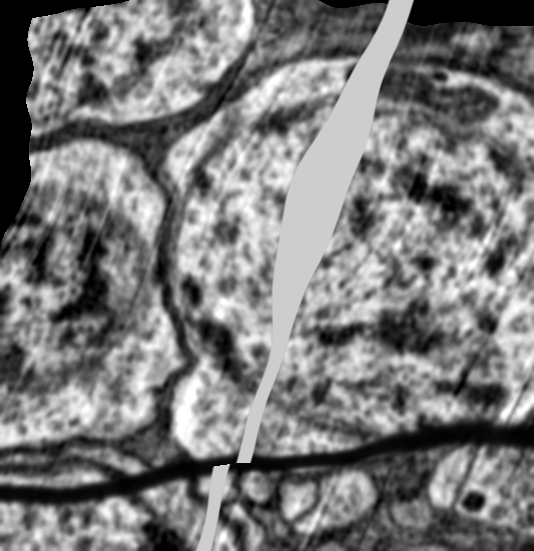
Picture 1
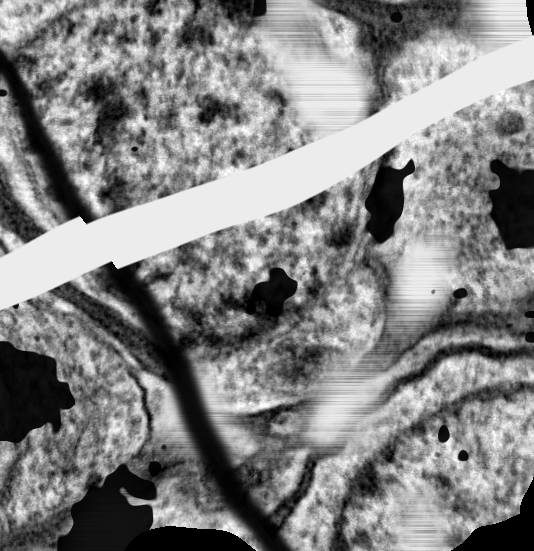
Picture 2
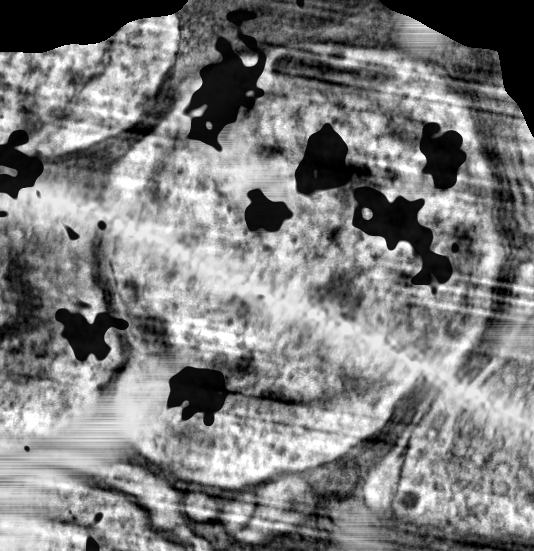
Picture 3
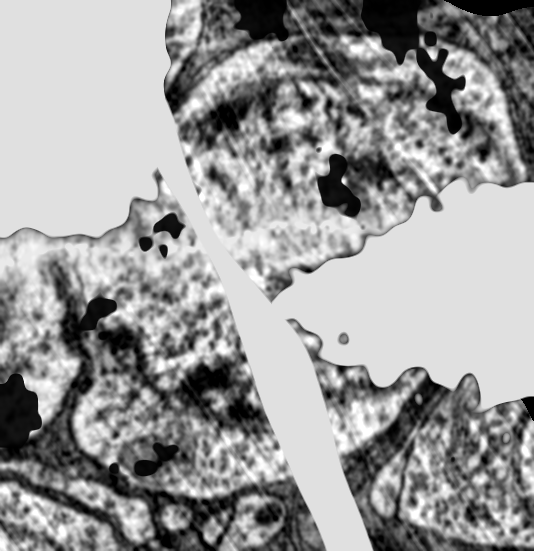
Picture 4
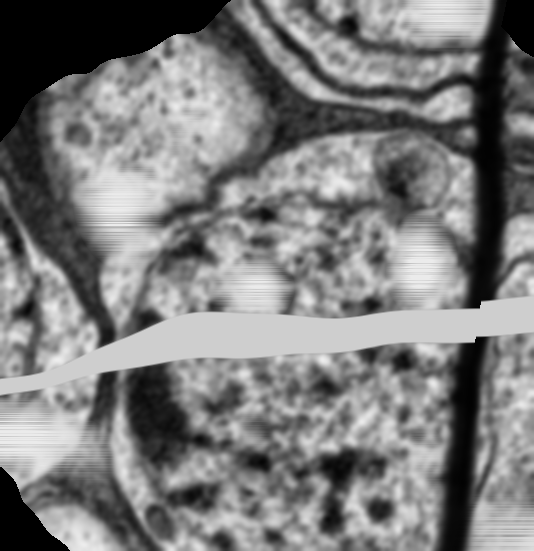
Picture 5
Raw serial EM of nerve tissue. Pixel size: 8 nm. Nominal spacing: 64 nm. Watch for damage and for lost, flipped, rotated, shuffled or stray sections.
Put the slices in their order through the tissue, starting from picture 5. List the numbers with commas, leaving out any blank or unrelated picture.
5, 2, 4, 3, 1

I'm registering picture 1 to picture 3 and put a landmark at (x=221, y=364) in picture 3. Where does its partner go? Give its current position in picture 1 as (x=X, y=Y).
(x=297, y=389)

